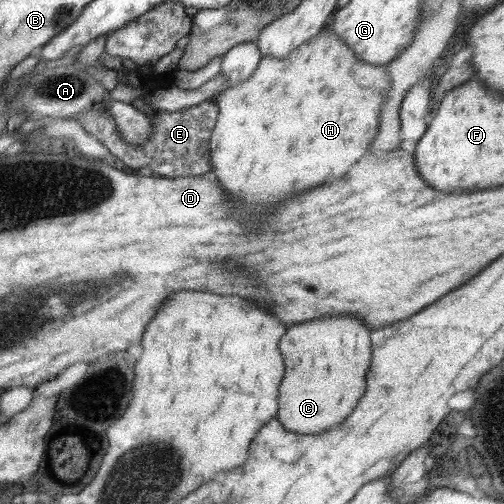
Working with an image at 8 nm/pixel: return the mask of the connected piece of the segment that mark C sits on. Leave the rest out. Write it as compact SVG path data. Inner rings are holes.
M325 315L286 328L278 342L284 375L276 397L276 418L285 430L317 435L349 417L366 389L365 372L371 362L369 332L361 319L351 315Z

